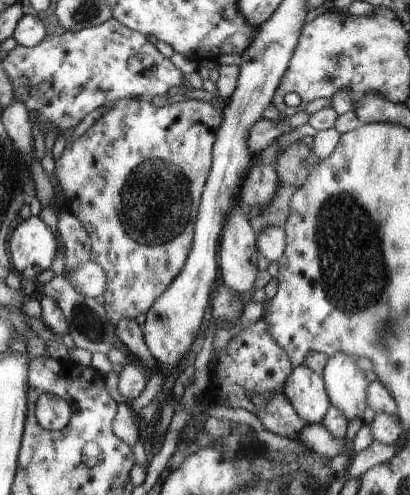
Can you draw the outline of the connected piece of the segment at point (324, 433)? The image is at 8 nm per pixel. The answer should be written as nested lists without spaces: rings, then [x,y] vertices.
[[[320,422],[306,423],[302,426],[298,431],[297,440],[302,442],[306,449],[328,458],[341,454],[345,448],[351,445],[345,442],[345,438],[334,438]]]

